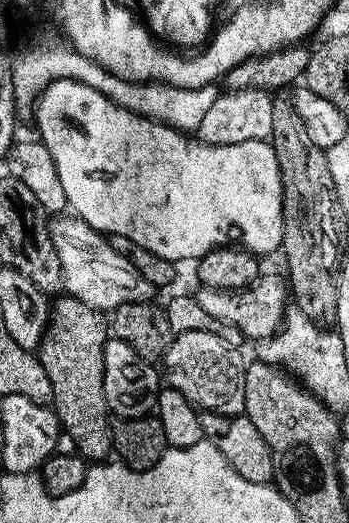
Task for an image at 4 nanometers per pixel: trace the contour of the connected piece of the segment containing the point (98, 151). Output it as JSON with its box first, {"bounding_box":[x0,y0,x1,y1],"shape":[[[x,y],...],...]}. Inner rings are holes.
{"bounding_box":[35,79,285,261],"shape":[[[57,79],[48,83],[35,100],[37,107],[37,131],[40,142],[49,150],[51,161],[55,161],[55,169],[59,173],[59,185],[63,185],[63,193],[68,210],[82,219],[88,227],[94,227],[106,237],[118,235],[135,241],[135,245],[143,245],[143,249],[151,249],[159,257],[167,257],[174,261],[190,259],[196,261],[216,247],[240,245],[244,250],[258,257],[269,255],[281,247],[281,236],[285,233],[283,225],[283,185],[279,173],[279,161],[275,161],[275,149],[272,142],[264,139],[239,141],[239,145],[211,145],[203,143],[196,137],[190,137],[184,131],[176,131],[162,123],[151,121],[142,115],[123,109],[115,101],[111,101],[103,93],[91,89],[91,85],[83,85],[78,79]]]}

